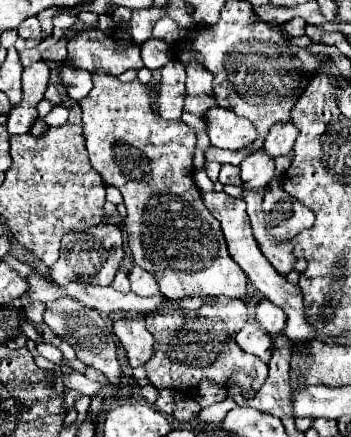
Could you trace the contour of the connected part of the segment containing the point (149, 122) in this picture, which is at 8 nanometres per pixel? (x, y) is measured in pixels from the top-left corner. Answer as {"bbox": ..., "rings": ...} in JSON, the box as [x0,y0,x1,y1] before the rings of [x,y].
{"bbox":[80,72,248,300],"rings":[[[94,72],[92,82],[94,88],[86,98],[80,100],[86,148],[92,168],[104,178],[106,184],[120,188],[124,196],[124,206],[128,210],[126,234],[134,262],[150,272],[156,278],[162,296],[172,300],[192,294],[244,298],[248,278],[244,276],[244,270],[230,258],[220,222],[204,206],[202,194],[194,184],[192,152],[196,144],[196,132],[182,120],[166,120],[158,116],[154,110],[150,86],[140,84],[138,80],[122,84],[112,74]]]}

